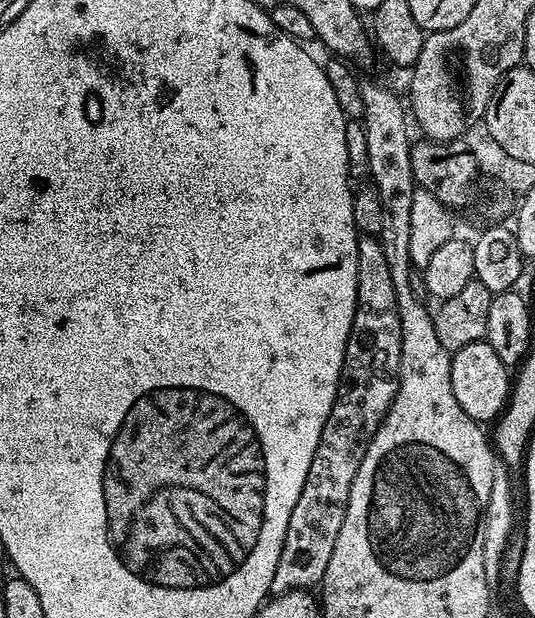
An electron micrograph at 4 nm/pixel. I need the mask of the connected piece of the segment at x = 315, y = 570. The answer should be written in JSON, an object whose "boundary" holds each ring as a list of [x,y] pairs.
{"boundary":[[[364,236],[358,241],[358,288],[356,289],[356,311],[350,328],[350,336],[346,340],[346,352],[344,363],[340,373],[340,383],[336,389],[336,399],[330,408],[330,416],[322,428],[322,436],[318,436],[318,448],[314,448],[314,460],[310,460],[310,472],[306,472],[306,484],[302,484],[302,496],[298,496],[298,504],[294,504],[294,512],[290,512],[290,524],[286,524],[286,536],[282,544],[282,556],[278,556],[278,568],[274,568],[274,580],[271,593],[273,595],[284,594],[287,590],[308,590],[319,587],[324,579],[326,564],[330,564],[330,552],[334,552],[334,540],[338,540],[338,528],[342,528],[342,520],[346,516],[346,504],[350,500],[350,488],[354,484],[354,476],[358,472],[358,464],[362,464],[362,456],[366,456],[366,448],[372,437],[378,432],[378,428],[384,423],[388,415],[390,404],[398,392],[400,383],[400,357],[402,356],[402,328],[398,320],[398,304],[394,292],[393,281],[390,278],[389,265],[386,264],[385,253],[382,250],[380,239],[376,236]]]}

